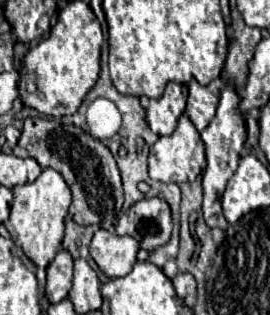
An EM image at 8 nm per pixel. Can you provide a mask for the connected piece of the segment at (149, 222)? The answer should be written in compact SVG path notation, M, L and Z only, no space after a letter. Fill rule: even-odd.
M145 198L133 204L115 228L119 236L133 236L143 250L151 252L163 246L171 236L171 210L161 198Z

